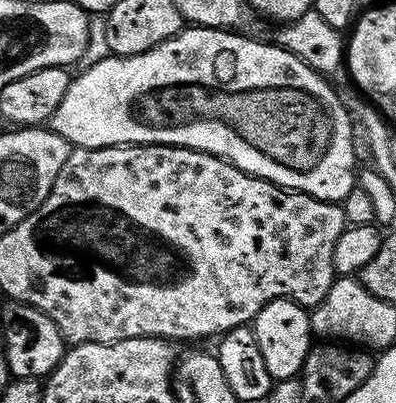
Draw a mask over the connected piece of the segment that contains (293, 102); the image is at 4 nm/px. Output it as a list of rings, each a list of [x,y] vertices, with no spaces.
[[[189,25],[186,26],[178,35],[172,35],[167,41],[163,41],[159,45],[155,45],[151,49],[147,49],[143,53],[138,55],[114,55],[110,54],[108,58],[99,61],[95,65],[86,67],[84,69],[78,70],[78,75],[74,74],[69,80],[69,88],[66,90],[65,95],[63,95],[62,100],[59,101],[59,105],[52,113],[51,116],[51,130],[55,133],[59,133],[63,138],[67,140],[73,147],[123,147],[126,145],[132,145],[135,143],[162,143],[168,147],[186,147],[187,149],[195,149],[196,151],[206,151],[212,155],[218,155],[220,159],[227,160],[228,163],[233,163],[241,171],[245,171],[249,175],[254,175],[260,179],[266,179],[272,183],[277,184],[279,187],[286,188],[290,191],[302,191],[307,193],[311,197],[316,199],[322,199],[328,203],[341,203],[346,197],[347,193],[351,193],[351,189],[355,185],[355,171],[353,175],[353,123],[349,120],[349,111],[347,108],[341,104],[341,99],[336,95],[335,92],[329,88],[330,81],[324,74],[318,74],[312,68],[300,58],[296,58],[292,52],[282,50],[282,49],[270,49],[265,55],[265,47],[261,43],[248,43],[245,39],[246,36],[241,33],[234,33],[229,29],[222,29],[220,27],[203,27],[200,25]]]

